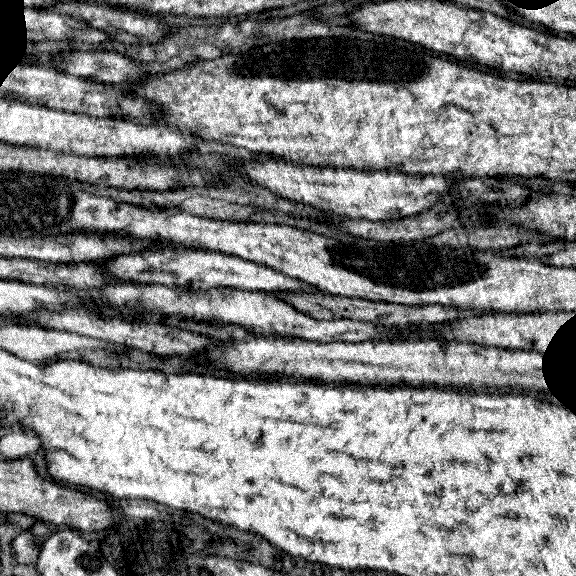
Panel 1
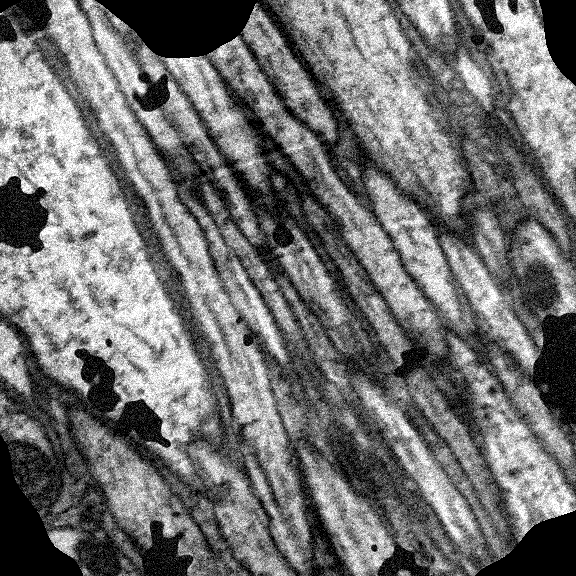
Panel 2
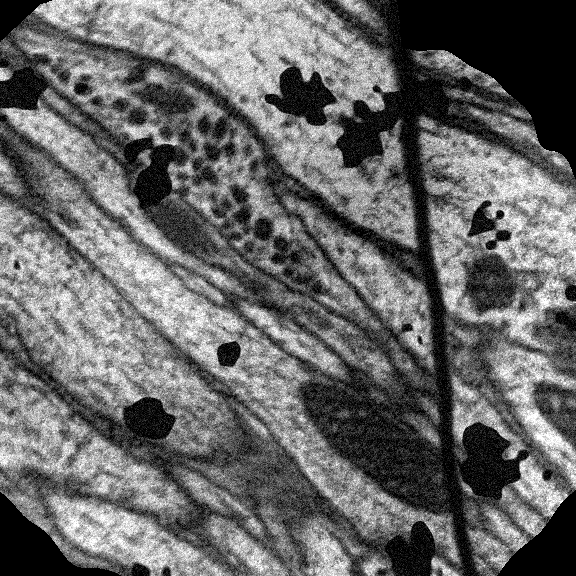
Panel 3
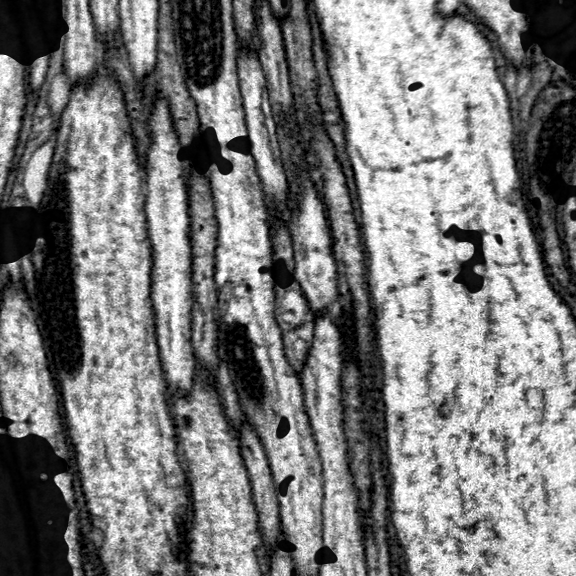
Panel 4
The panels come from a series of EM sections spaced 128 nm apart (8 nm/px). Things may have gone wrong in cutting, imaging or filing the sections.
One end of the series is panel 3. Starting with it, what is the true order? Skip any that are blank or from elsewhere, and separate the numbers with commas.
3, 4, 1, 2

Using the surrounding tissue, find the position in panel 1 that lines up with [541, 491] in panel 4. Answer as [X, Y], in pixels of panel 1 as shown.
[487, 548]

